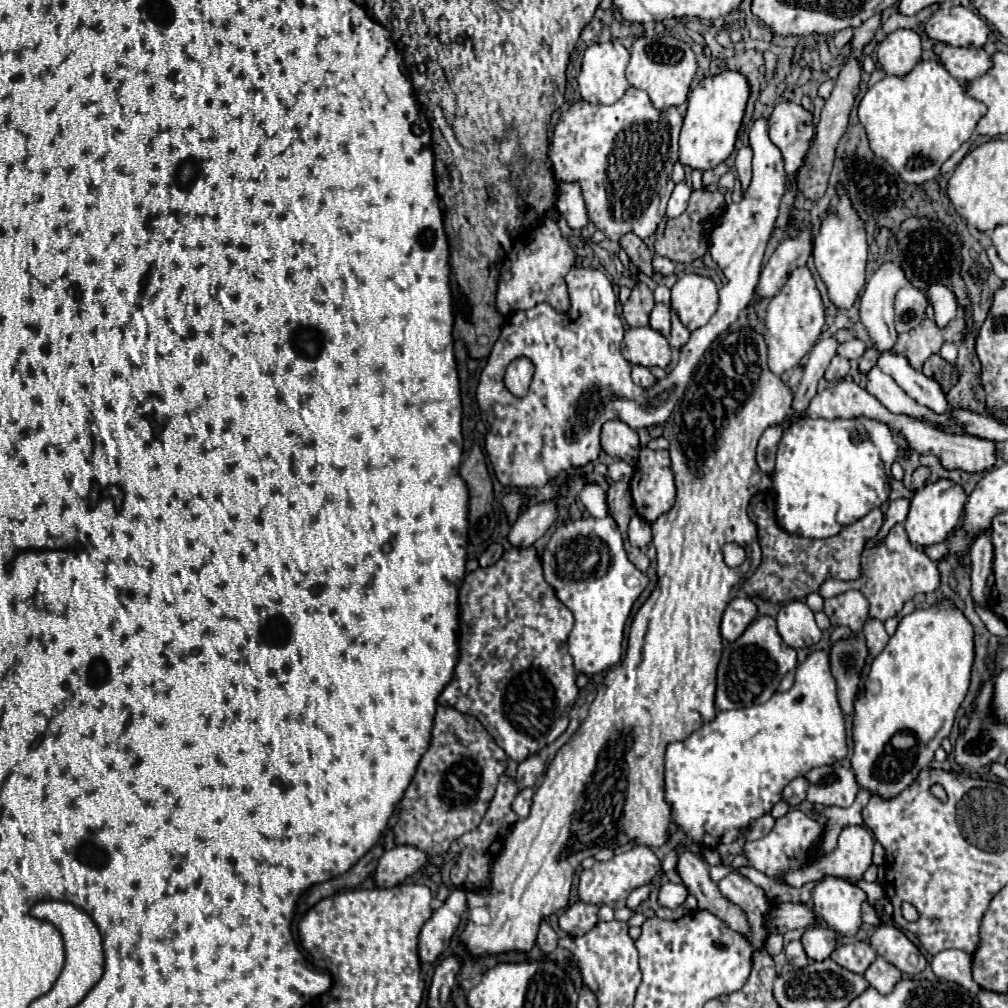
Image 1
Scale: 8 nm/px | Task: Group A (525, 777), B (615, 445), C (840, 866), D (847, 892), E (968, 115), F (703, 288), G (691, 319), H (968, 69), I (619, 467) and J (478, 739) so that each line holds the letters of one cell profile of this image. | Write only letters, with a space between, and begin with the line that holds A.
A
B
C
D
E
F G
H
I
J

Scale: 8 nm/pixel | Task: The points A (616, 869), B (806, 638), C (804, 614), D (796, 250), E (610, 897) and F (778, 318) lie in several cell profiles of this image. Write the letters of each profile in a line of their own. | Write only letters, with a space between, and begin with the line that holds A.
A E
B C
D
F

